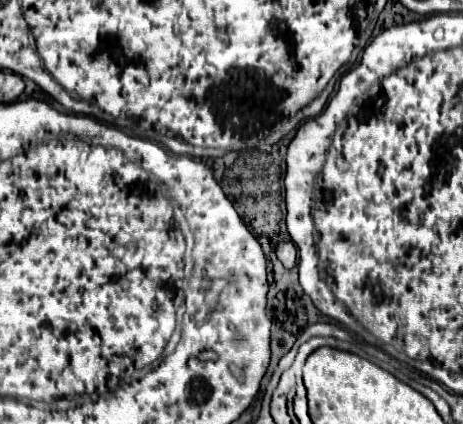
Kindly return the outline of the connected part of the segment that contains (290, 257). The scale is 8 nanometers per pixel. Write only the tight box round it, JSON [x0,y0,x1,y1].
[276,241,296,269]

